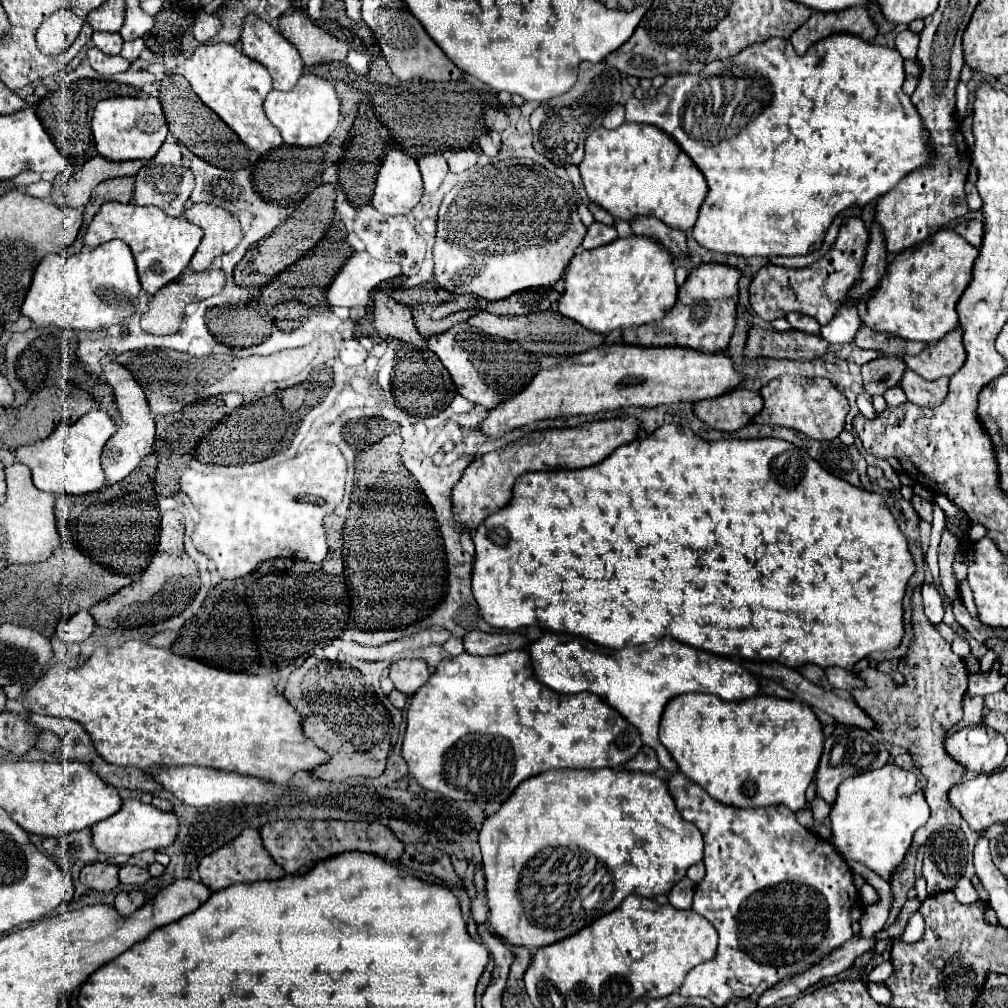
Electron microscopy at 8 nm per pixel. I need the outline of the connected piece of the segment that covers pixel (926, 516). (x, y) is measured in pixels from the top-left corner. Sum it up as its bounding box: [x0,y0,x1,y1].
[911,496,933,522]

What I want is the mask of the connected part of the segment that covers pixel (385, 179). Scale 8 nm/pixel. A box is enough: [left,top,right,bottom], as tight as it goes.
[371,150,423,214]

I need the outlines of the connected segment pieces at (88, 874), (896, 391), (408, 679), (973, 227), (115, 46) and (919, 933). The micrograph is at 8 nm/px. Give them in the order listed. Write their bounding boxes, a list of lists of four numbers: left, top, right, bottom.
[[81,862,119,892],[885,386,907,408],[391,660,429,696],[955,220,983,248],[93,32,123,54],[899,912,924,943]]

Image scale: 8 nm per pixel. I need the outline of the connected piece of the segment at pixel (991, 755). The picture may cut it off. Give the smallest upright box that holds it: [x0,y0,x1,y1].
[945,724,1007,772]

